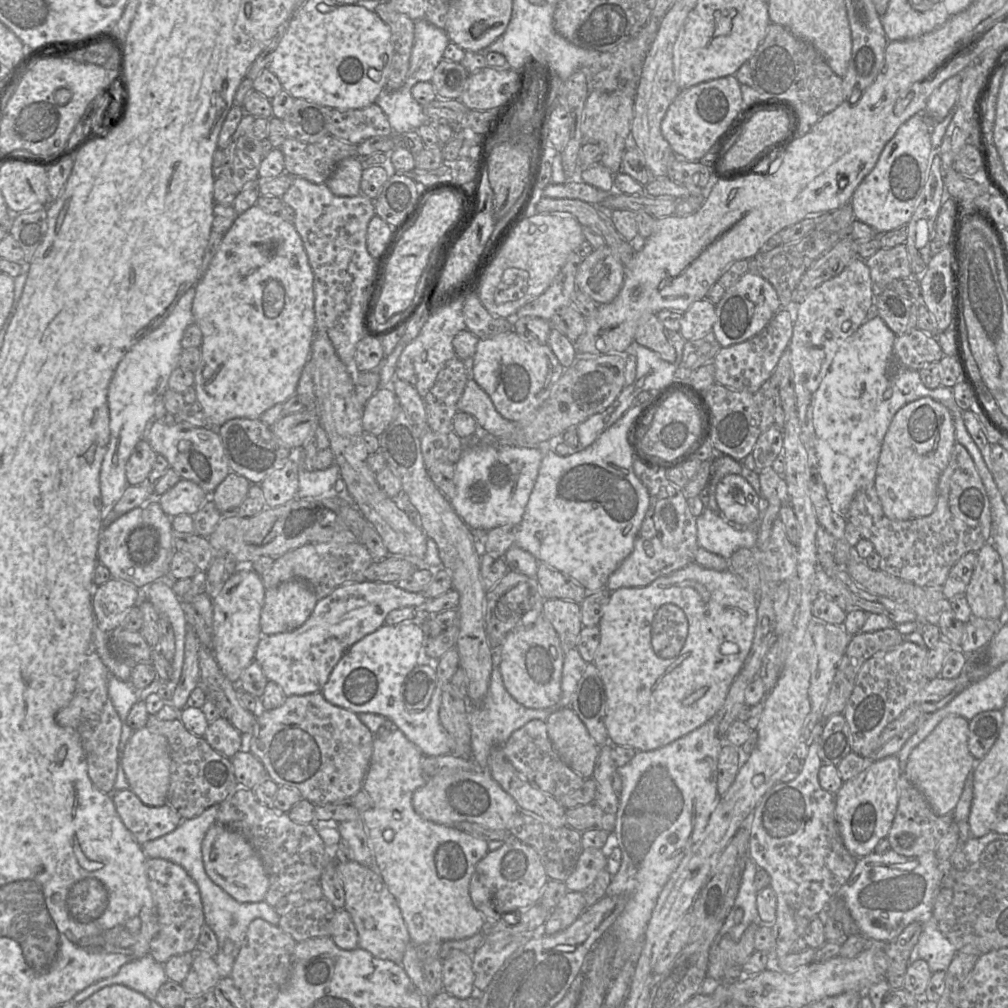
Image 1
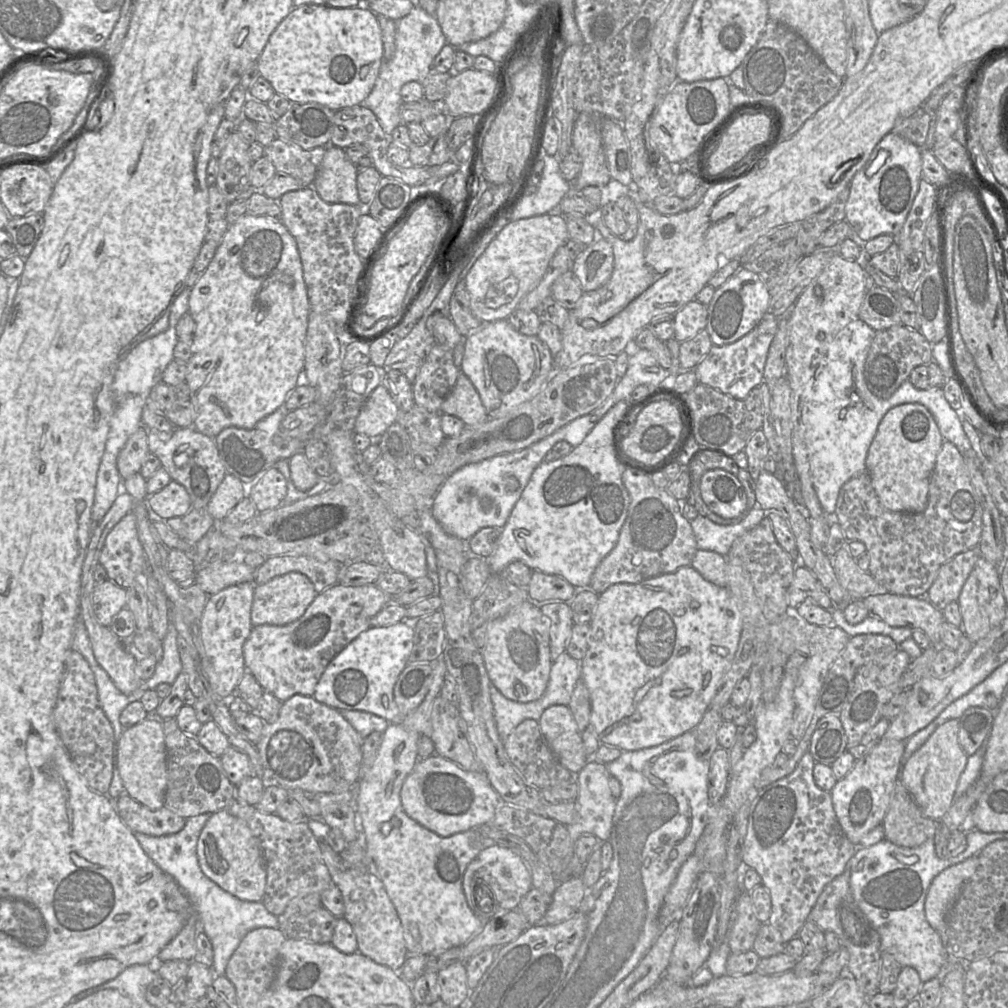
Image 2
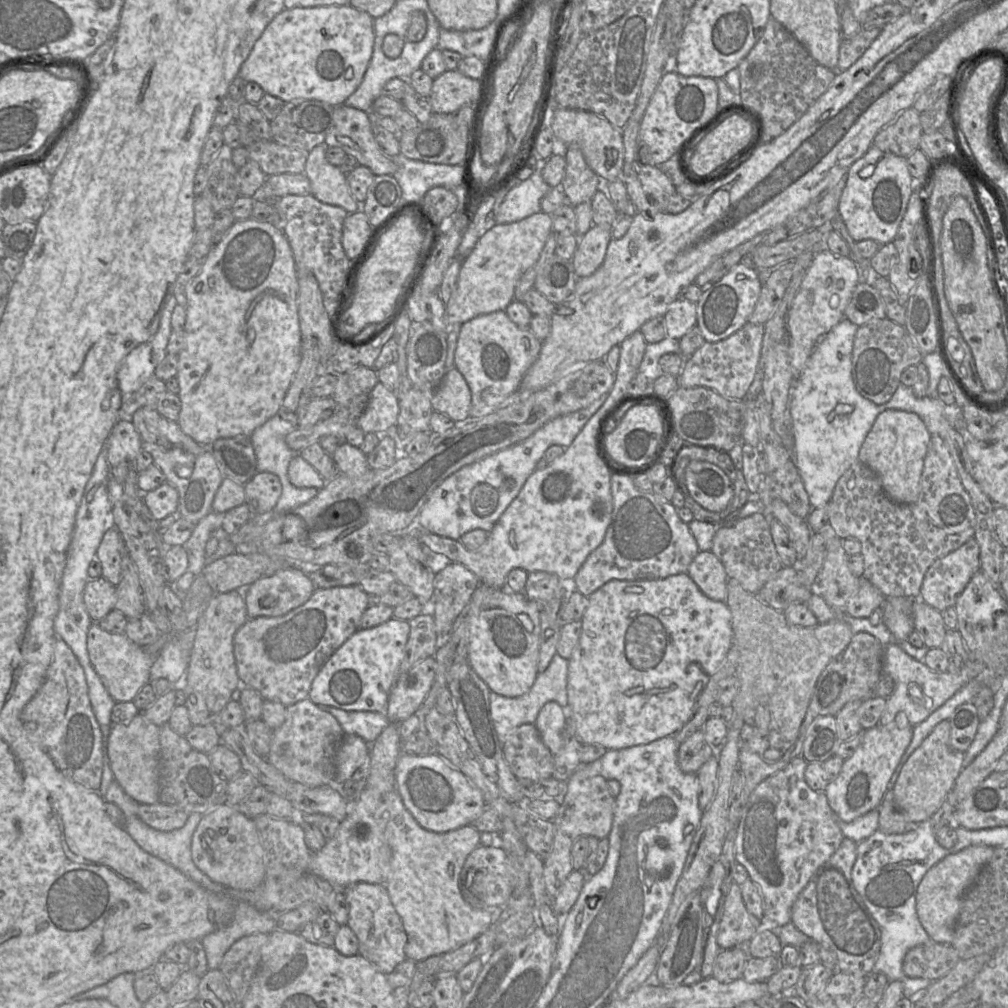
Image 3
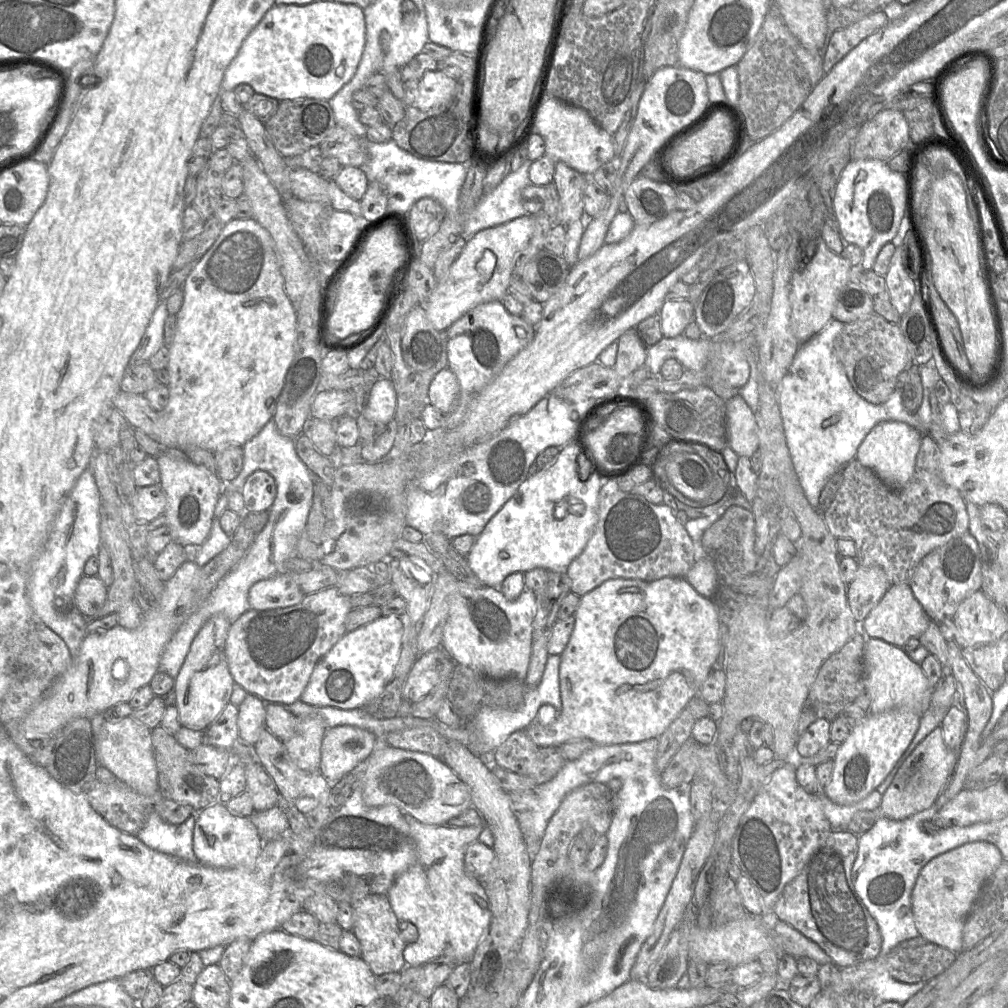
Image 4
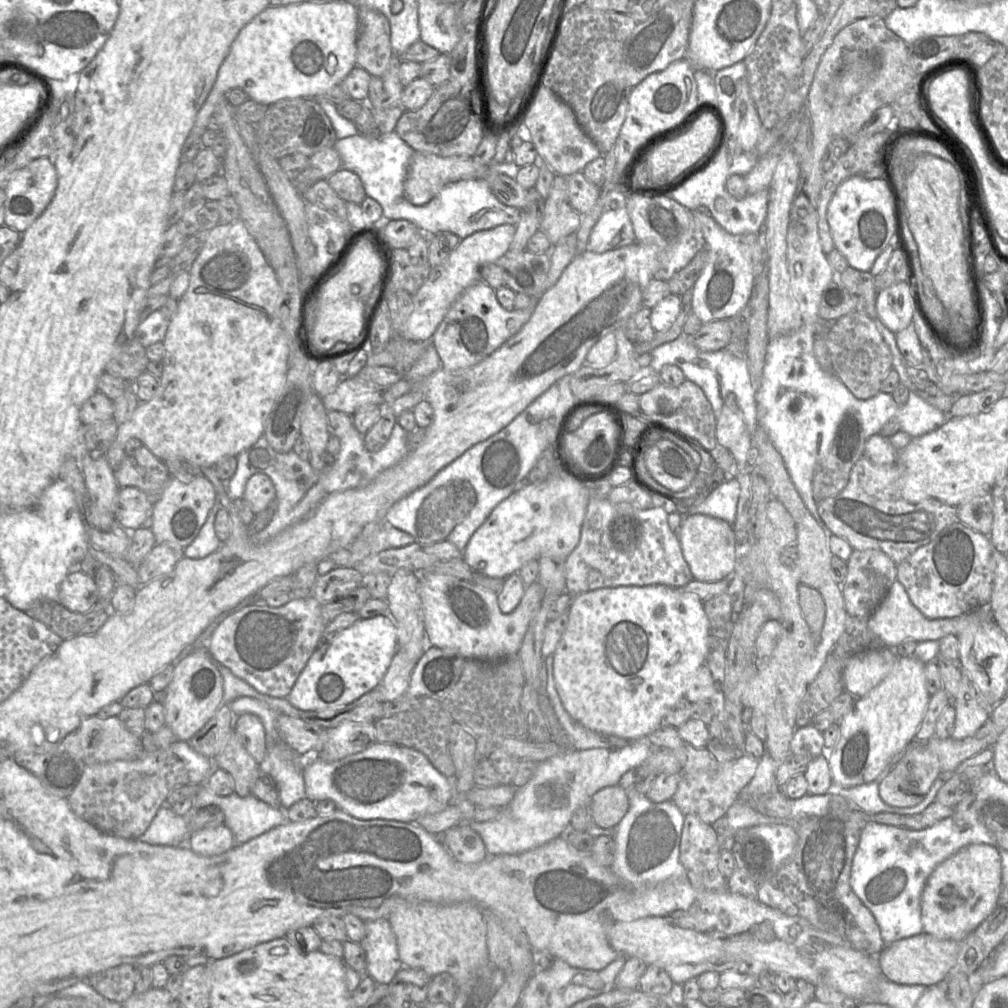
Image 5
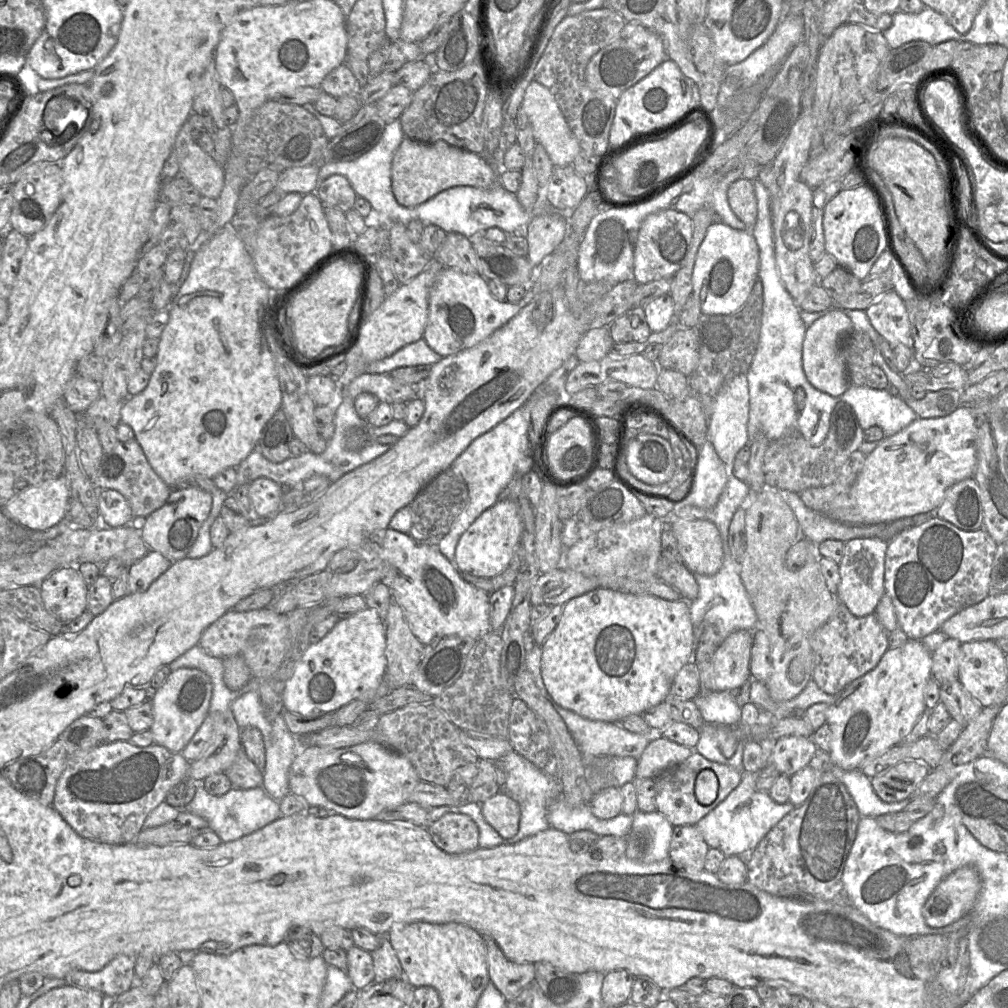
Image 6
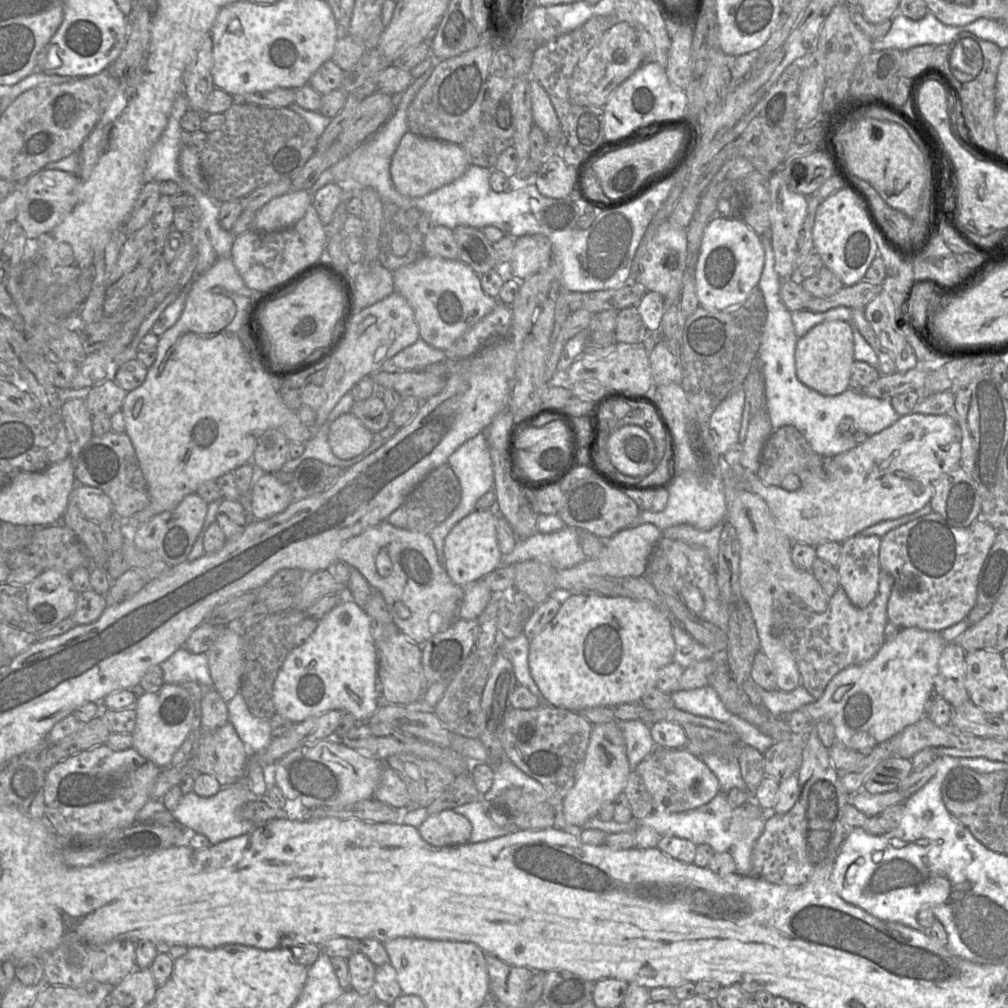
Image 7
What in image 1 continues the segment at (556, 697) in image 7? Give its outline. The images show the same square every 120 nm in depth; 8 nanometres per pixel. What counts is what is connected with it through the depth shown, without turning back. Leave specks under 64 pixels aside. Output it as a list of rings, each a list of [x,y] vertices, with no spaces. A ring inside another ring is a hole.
[[[691,562],[647,586],[612,591],[598,623],[600,643],[592,662],[605,688],[608,742],[637,752],[652,751],[710,721],[740,673],[756,622],[757,597],[729,569],[715,571]]]

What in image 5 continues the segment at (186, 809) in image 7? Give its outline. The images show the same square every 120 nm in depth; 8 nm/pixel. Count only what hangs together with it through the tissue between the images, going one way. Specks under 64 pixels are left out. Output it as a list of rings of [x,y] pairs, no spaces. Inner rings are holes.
[[[207,781],[199,785],[200,790],[193,798],[193,811],[210,805],[220,807],[225,816],[224,824],[232,831],[237,844],[246,843],[288,821],[284,809],[273,808],[253,795],[218,796],[209,789]]]

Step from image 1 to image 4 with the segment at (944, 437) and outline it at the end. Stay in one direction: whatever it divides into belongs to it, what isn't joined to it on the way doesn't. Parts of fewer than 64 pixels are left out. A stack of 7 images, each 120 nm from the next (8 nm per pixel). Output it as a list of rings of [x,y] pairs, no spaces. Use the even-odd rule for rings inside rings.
[[[880,422],[870,430],[859,445],[855,460],[872,469],[890,488],[902,489],[914,474],[922,436],[919,431],[904,422]]]

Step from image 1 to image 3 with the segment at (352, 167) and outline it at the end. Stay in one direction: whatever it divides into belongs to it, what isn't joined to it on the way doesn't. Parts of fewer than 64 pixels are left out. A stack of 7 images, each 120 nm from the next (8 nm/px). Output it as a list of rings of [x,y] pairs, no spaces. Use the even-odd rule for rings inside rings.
[[[322,143],[308,153],[304,173],[310,181],[311,193],[323,203],[341,207],[348,213],[357,212],[357,200],[349,190],[346,175],[326,160],[327,148]]]

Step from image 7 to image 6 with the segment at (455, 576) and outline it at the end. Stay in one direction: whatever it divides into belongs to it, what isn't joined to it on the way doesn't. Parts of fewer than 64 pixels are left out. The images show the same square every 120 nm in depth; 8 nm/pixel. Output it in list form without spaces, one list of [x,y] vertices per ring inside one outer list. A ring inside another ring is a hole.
[[[510,498],[497,501],[485,510],[460,537],[455,550],[455,567],[460,573],[492,579],[509,567],[513,551],[520,542],[522,529],[517,503]]]

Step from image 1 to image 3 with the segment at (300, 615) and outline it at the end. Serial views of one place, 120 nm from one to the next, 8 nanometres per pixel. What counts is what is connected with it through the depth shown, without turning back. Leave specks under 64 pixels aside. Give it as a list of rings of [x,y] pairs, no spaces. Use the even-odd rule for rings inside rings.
[[[284,567],[258,578],[243,590],[247,616],[285,615],[308,601],[315,589],[301,568]]]

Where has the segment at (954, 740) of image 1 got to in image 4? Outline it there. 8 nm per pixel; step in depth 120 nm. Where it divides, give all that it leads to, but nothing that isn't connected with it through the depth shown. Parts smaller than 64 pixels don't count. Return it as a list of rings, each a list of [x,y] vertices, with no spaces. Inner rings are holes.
[[[941,726],[931,731],[902,763],[890,786],[883,793],[879,813],[893,820],[904,820],[931,807],[956,762],[956,751],[950,749],[943,739]]]

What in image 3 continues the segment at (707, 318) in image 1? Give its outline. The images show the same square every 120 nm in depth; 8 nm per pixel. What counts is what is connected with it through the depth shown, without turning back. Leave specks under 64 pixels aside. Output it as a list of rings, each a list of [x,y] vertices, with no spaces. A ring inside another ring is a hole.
[[[677,298],[664,314],[667,336],[678,339],[685,335],[693,326],[697,325],[697,303]]]

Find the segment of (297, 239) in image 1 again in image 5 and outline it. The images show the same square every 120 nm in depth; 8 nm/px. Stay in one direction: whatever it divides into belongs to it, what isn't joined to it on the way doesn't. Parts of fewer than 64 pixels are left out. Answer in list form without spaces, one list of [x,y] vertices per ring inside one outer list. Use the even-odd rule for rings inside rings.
[[[241,219],[226,224],[218,223],[207,231],[204,244],[188,273],[188,288],[178,300],[177,311],[168,324],[163,340],[165,356],[162,361],[163,373],[159,380],[159,388],[151,400],[139,402],[128,421],[118,425],[115,440],[125,446],[130,438],[137,438],[163,463],[169,459],[184,459],[200,467],[208,467],[214,466],[223,456],[236,456],[252,446],[263,435],[265,421],[283,390],[287,376],[289,346],[285,330],[280,324],[281,306],[285,303],[285,295],[273,268],[266,261],[256,240]]]

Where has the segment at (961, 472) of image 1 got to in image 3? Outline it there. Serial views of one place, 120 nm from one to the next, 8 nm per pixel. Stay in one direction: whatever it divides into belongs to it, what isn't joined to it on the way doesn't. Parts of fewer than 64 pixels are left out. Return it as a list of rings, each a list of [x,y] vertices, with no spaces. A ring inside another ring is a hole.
[[[931,435],[920,479],[920,494],[912,504],[891,500],[881,485],[877,473],[857,461],[837,481],[829,502],[829,523],[842,539],[854,537],[862,545],[864,578],[876,586],[885,597],[919,598],[921,585],[928,568],[939,558],[958,549],[974,537],[976,515],[968,492],[962,485],[958,471],[946,443],[938,435]]]

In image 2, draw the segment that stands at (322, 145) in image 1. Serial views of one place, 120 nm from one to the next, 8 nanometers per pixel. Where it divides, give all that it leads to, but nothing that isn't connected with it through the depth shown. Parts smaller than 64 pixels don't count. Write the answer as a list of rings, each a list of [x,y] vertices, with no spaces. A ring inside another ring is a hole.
[[[281,138],[264,146],[263,156],[274,165],[277,173],[298,179],[303,186],[312,187],[327,146],[303,149]]]

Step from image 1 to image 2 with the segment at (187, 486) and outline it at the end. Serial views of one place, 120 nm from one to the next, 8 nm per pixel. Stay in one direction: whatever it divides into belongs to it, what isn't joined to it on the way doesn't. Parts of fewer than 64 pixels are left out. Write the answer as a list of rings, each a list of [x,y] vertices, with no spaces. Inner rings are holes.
[[[174,480],[157,493],[149,495],[146,503],[164,521],[172,517],[183,517],[193,508],[186,488]]]

